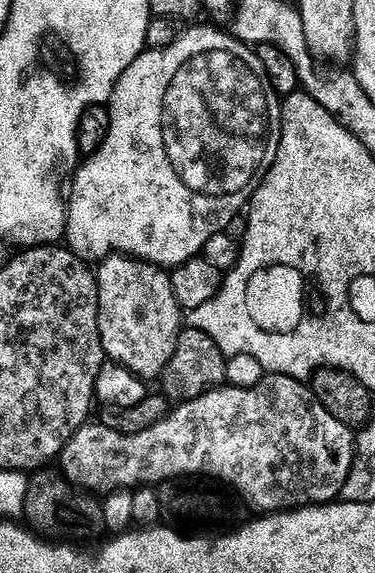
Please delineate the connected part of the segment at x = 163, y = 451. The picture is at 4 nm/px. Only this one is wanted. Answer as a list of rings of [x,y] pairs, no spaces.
[[[271,373],[266,376],[255,389],[236,389],[233,387],[219,387],[210,390],[209,393],[200,395],[191,401],[181,402],[171,412],[169,417],[161,421],[156,427],[150,427],[148,431],[140,431],[140,435],[124,435],[117,433],[115,429],[110,428],[109,424],[94,425],[95,423],[87,423],[83,425],[80,431],[76,431],[76,435],[64,447],[60,458],[61,476],[65,477],[75,489],[85,491],[90,495],[109,495],[118,493],[122,490],[134,491],[142,487],[158,487],[168,481],[177,481],[179,479],[194,479],[197,473],[203,473],[206,477],[215,477],[218,481],[223,481],[235,494],[239,493],[248,504],[262,515],[272,513],[284,513],[287,510],[304,509],[313,507],[317,504],[328,505],[337,502],[342,496],[342,488],[345,481],[352,471],[354,457],[356,433],[355,430],[349,429],[344,423],[340,423],[340,419],[332,419],[332,415],[328,415],[328,411],[318,402],[318,396],[314,394],[313,388],[309,384],[297,381],[294,377],[285,377],[279,373]]]

